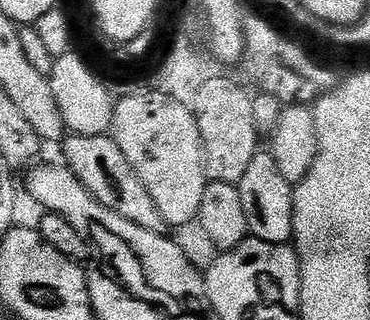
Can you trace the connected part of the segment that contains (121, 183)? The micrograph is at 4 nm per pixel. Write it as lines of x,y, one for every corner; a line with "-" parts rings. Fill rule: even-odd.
78,133
66,136
63,142
65,148
64,164
91,191
103,207
111,207
123,219
131,219
131,223
139,223
139,227
147,227
147,231
165,233
167,226
163,215
159,215
159,207
155,207
155,199
143,187
143,179
135,175
135,171
127,163
127,155
119,148
119,143
112,136
106,135
79,135

